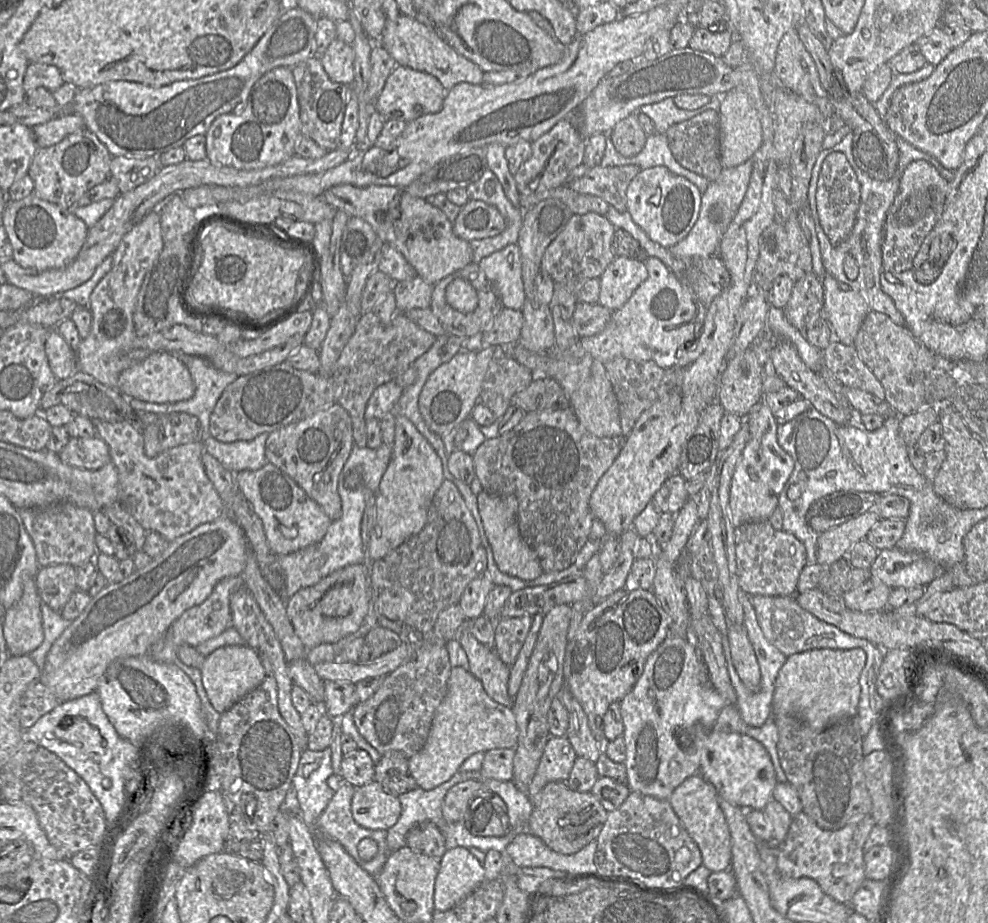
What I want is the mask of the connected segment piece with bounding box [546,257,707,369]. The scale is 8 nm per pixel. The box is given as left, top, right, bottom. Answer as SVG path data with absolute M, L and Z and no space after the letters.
M648 257L645 264L648 278L621 308L612 312L609 323L600 333L577 338L565 351L559 351L554 345L546 353L564 361L577 361L589 354L602 363L622 356L634 361L652 361L663 369L673 367L679 353L691 348L697 341L707 307L693 289L684 285L660 259Z

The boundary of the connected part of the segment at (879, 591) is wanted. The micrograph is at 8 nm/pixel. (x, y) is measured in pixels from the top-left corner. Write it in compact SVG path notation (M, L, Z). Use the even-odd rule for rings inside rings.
M869 579L842 595L845 606L852 611L878 612L887 608L892 589L879 579Z

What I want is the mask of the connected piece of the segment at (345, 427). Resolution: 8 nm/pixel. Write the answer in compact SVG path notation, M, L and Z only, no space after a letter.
M338 402L320 410L315 417L307 417L286 427L269 433L265 442L267 461L285 472L294 482L315 501L332 522L342 516L342 503L338 492L340 474L351 454L354 445L353 424L349 413Z

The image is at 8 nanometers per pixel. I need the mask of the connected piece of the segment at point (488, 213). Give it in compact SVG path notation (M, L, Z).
M469 200L453 222L454 233L468 242L496 236L504 229L499 210L481 200Z

